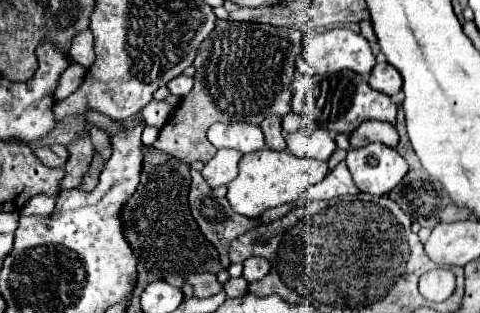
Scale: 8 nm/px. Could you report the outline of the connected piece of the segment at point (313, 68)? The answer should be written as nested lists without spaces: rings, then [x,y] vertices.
[[[330,28],[324,32],[304,34],[302,55],[296,60],[294,78],[298,76],[316,76],[316,74],[336,74],[344,68],[366,76],[374,68],[374,54],[368,40],[362,34],[356,34],[348,28]]]

